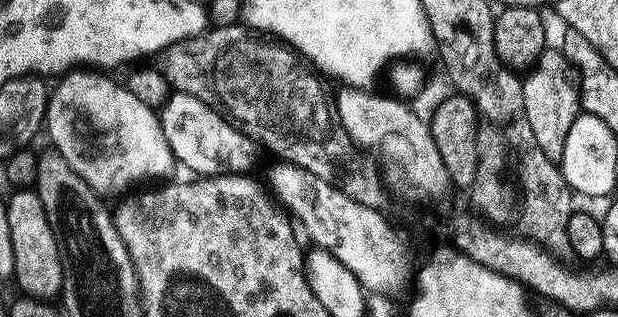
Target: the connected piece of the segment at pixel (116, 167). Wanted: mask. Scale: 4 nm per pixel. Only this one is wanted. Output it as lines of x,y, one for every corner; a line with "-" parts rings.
69,72
60,79
61,82
56,87
52,87
49,96
49,107
45,110
45,117
47,119
47,134
49,130
49,138
52,149
58,150
63,156
63,160
67,160
67,164
75,171
75,173
86,182
96,192
98,196
110,196
109,194
117,194
121,196
126,193
136,182
145,182
148,178
161,178
168,172
172,166
175,166
175,157
172,148
169,147
167,136
164,135
164,129
161,127
161,119
158,111
152,106
143,104
143,100
139,100
139,96
135,96
129,91
128,85
117,82
112,82
109,78
104,78
104,73
101,72

